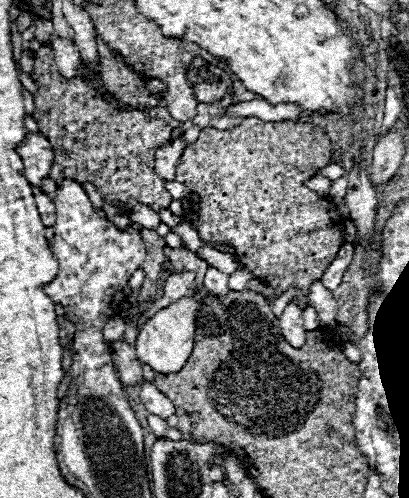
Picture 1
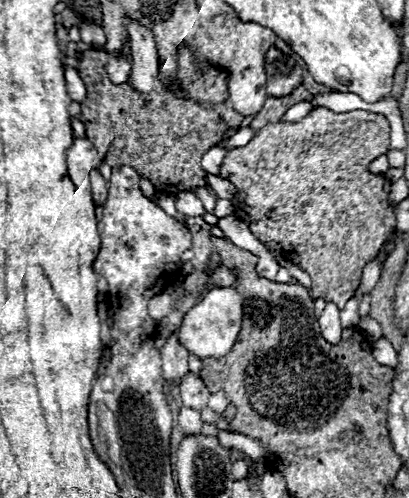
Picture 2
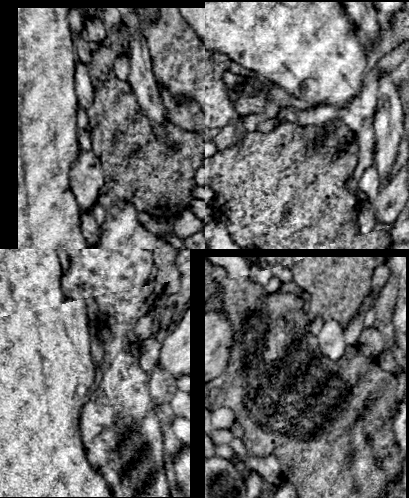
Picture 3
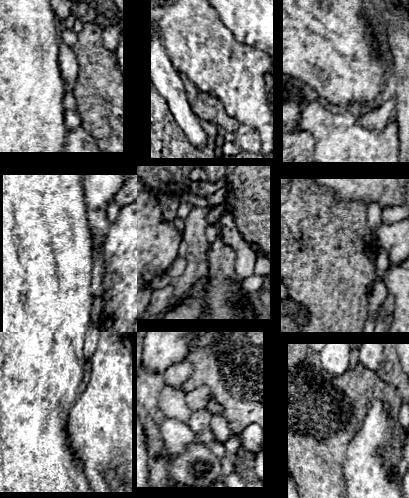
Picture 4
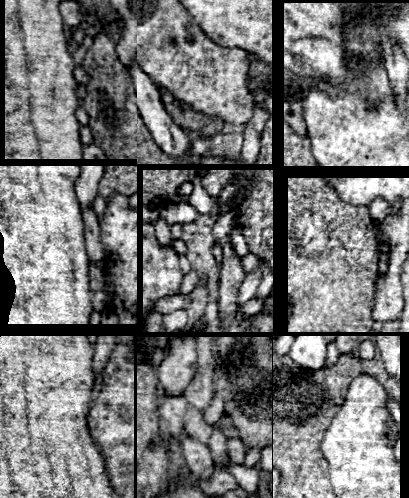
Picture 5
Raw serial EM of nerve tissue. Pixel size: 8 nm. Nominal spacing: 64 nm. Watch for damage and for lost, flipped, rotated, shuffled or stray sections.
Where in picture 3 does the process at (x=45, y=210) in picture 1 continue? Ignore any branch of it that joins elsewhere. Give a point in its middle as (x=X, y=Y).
(x=91, y=231)

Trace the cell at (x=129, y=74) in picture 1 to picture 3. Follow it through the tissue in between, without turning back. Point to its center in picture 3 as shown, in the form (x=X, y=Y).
(x=188, y=116)

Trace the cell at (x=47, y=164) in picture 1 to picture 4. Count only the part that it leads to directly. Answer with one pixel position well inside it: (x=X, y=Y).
(x=104, y=179)

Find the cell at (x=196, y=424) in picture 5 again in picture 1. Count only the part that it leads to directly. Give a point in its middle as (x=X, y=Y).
(x=158, y=404)

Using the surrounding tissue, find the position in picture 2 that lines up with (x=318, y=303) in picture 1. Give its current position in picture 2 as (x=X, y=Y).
(x=356, y=299)

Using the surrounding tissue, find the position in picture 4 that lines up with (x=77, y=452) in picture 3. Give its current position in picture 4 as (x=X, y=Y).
(x=57, y=460)

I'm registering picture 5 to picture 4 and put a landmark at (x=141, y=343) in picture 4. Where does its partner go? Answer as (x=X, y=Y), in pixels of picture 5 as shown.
(x=161, y=363)

